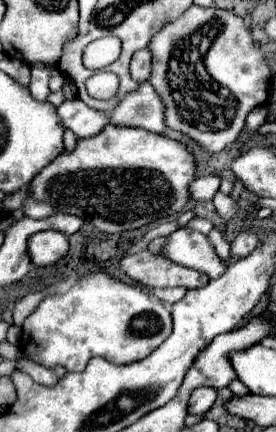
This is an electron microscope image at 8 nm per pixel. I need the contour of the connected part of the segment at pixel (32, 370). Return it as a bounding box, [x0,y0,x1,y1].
[20,360,58,386]

